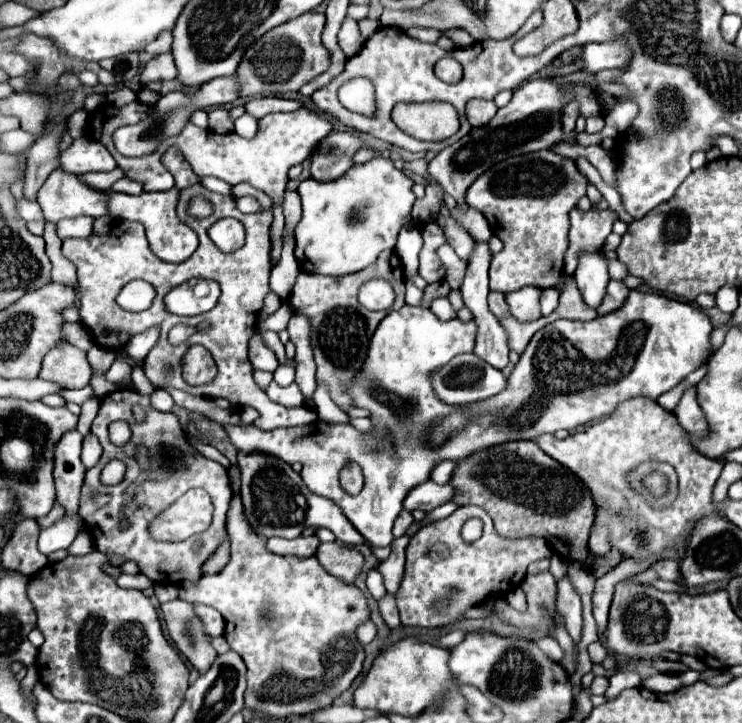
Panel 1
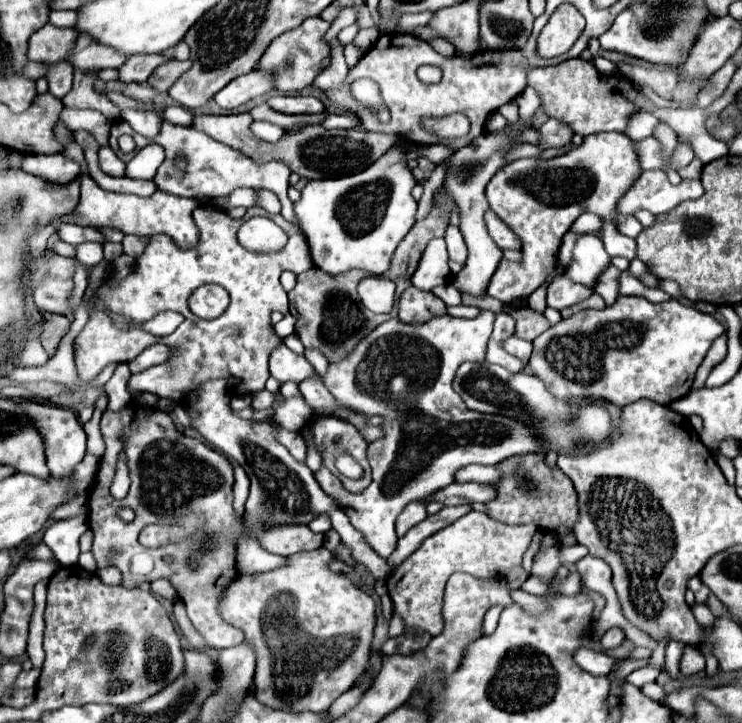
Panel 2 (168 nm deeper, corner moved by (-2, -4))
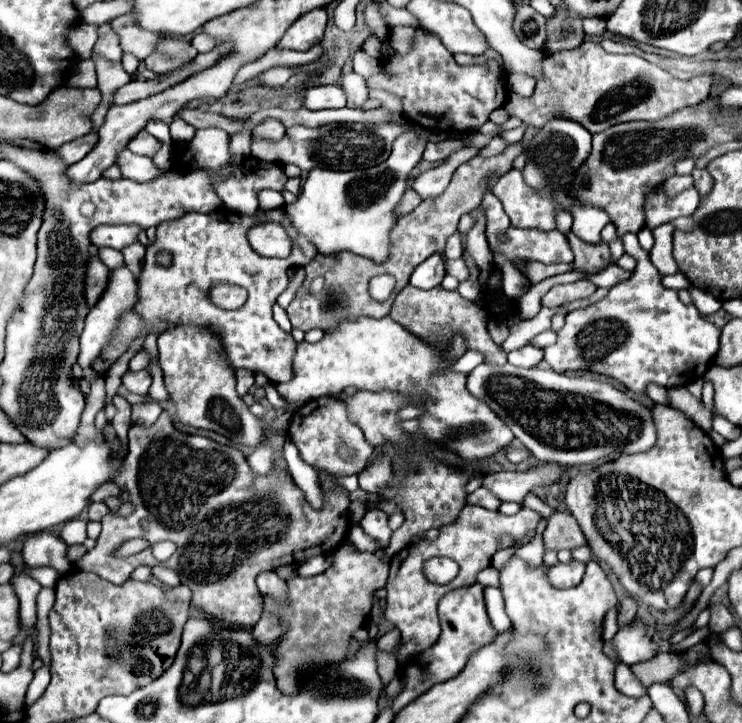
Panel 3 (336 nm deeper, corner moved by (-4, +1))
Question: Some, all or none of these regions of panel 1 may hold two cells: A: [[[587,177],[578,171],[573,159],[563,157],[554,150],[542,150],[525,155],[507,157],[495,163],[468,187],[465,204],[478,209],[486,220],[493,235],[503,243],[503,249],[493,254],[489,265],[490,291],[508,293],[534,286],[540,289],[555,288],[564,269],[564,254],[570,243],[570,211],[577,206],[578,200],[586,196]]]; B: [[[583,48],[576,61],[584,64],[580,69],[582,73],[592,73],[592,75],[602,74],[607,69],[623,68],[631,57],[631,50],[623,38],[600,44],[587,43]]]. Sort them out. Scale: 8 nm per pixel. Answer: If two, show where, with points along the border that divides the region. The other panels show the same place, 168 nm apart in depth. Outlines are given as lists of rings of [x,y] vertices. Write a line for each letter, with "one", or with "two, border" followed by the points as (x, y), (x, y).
A: one
B: one

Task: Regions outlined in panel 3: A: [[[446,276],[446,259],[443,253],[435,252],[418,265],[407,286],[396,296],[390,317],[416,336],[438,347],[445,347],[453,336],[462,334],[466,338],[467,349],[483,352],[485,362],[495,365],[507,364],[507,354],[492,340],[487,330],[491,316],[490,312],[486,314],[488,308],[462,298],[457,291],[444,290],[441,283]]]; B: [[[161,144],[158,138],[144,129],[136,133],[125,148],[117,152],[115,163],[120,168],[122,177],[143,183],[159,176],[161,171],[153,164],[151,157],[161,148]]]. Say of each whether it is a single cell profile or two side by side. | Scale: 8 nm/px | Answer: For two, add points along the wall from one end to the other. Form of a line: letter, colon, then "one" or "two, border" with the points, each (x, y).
A: two, border (408, 283), (420, 288), (440, 285)
B: two, border (125, 147), (134, 153), (150, 157)

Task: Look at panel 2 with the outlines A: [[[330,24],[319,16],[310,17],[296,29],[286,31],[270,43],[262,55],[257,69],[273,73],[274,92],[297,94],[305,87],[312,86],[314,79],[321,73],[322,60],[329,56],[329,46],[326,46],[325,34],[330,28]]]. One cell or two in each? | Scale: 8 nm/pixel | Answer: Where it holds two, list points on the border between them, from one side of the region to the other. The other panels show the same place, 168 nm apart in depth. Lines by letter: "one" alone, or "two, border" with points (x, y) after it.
A: one

